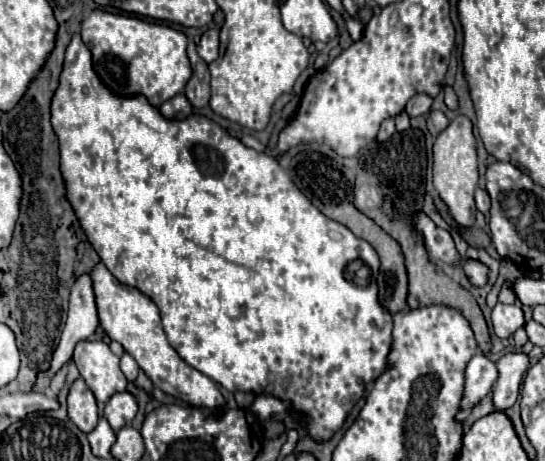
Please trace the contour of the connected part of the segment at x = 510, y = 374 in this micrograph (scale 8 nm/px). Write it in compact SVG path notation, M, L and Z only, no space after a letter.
M507 353L497 361L499 377L493 385L493 405L497 411L509 409L517 401L525 369L529 369L529 357L523 353Z

